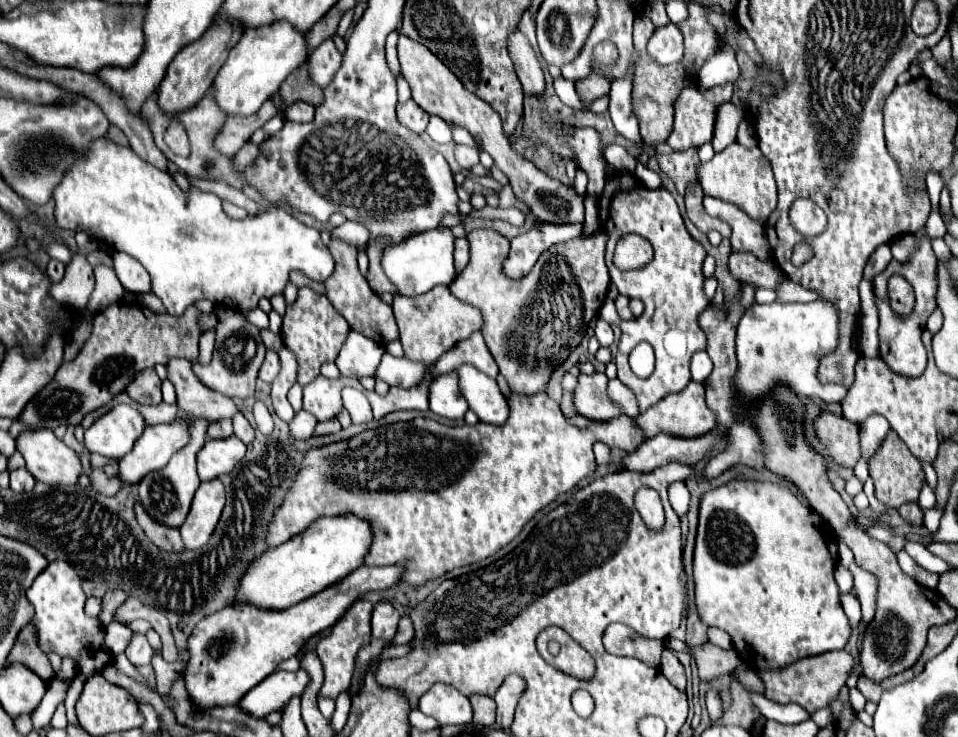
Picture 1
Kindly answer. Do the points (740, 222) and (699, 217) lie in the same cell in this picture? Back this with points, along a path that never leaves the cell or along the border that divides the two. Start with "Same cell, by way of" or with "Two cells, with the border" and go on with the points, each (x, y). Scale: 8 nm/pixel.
Two cells, with the border (705, 196), (705, 210), (711, 216), (717, 217), (718, 219), (725, 221), (731, 227), (730, 238)

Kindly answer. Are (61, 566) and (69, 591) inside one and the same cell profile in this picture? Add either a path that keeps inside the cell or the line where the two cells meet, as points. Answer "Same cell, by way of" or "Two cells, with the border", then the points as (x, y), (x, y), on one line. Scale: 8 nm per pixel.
Same cell, by way of (63, 580)

